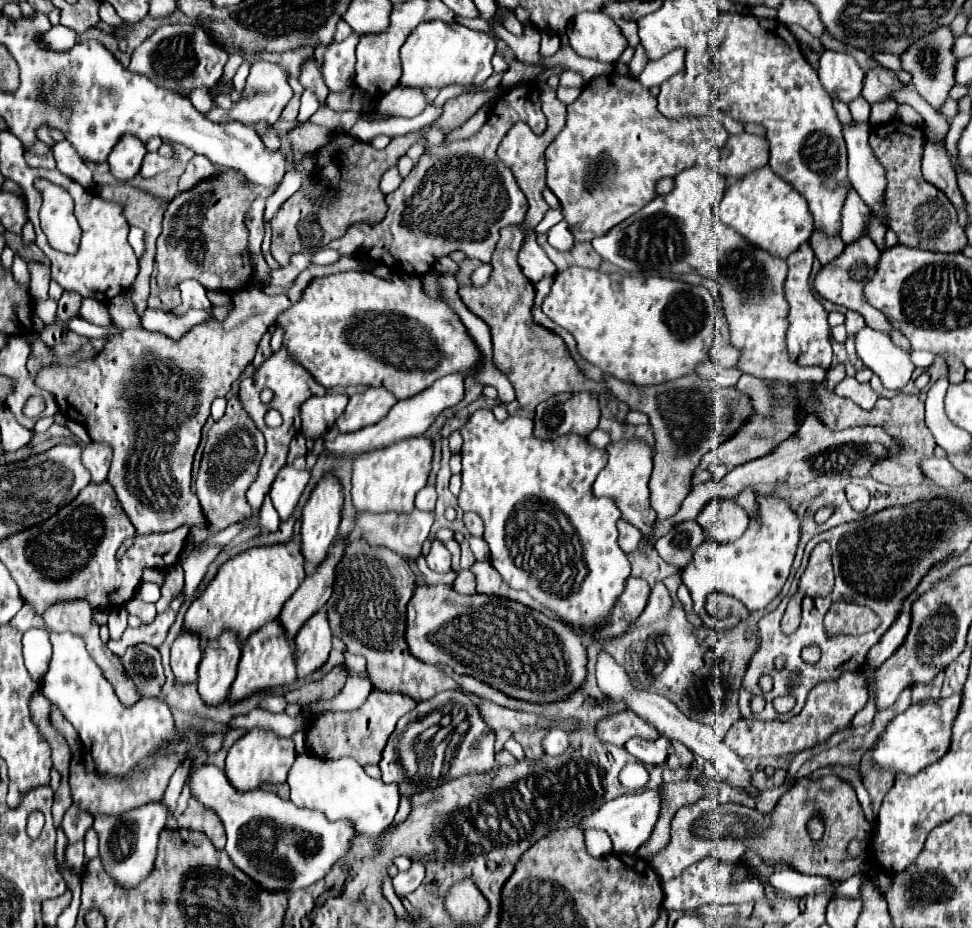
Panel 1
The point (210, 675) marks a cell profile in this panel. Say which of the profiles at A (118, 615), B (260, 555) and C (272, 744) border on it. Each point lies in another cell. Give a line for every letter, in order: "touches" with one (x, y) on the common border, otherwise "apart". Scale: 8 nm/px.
A: apart
B: touches (221, 634)
C: apart

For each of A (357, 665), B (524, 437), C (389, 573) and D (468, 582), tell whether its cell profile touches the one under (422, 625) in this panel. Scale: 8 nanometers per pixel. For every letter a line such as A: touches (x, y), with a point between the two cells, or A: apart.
A: apart
B: touches (571, 627)
C: touches (406, 640)
D: touches (462, 593)

